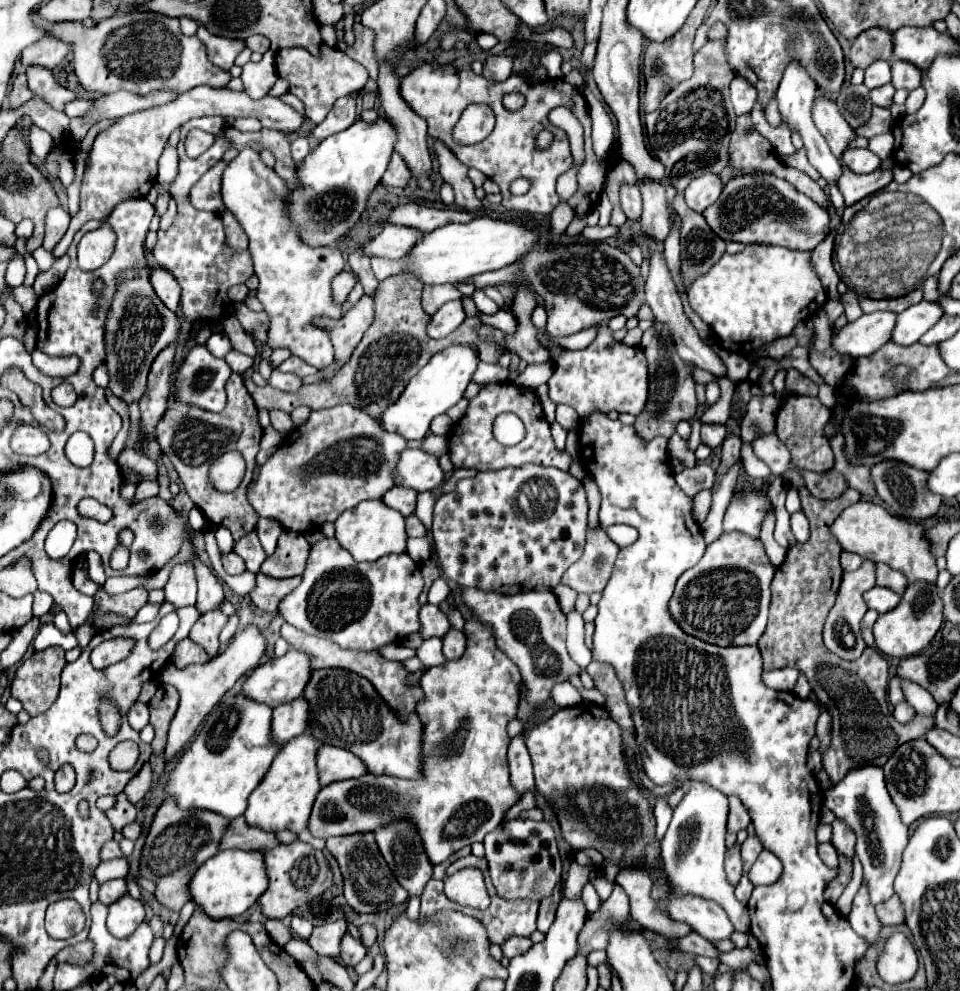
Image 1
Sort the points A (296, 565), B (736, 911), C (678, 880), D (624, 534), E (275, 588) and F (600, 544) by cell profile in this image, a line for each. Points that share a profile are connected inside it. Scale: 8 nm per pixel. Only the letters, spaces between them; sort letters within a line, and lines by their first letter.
A
B C
D
E
F

